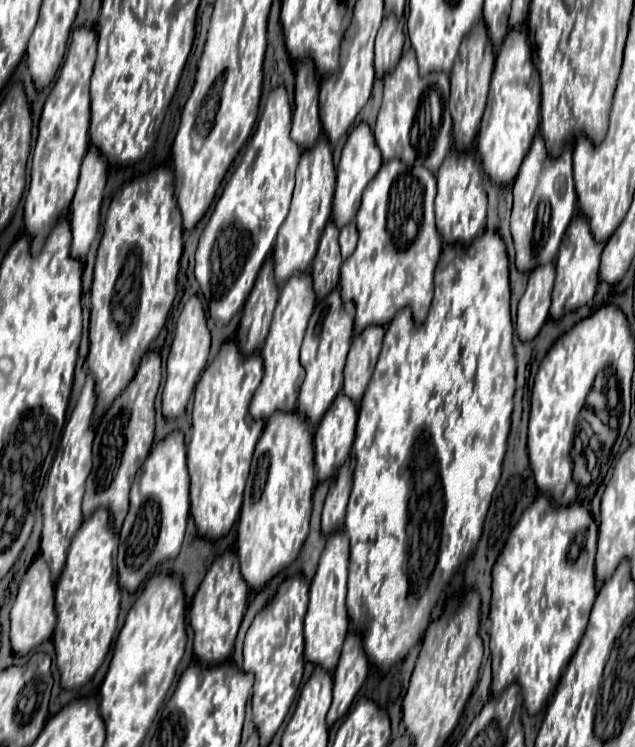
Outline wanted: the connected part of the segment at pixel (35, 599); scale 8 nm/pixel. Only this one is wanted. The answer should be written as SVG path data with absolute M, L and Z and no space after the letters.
M40 554L34 558L34 562L28 566L26 574L20 580L18 596L10 612L10 642L12 650L18 654L28 654L34 646L48 640L52 636L52 630L56 626L56 608L54 608L54 582L50 578L50 570L46 562L40 558Z

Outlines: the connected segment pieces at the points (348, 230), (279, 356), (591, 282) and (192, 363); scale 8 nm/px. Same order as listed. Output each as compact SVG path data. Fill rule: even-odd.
M350 222L346 226L340 228L340 250L342 250L342 258L346 260L352 250L356 248L356 242L358 242L358 230L356 230L356 224Z
M310 272L292 274L292 278L288 278L288 282L284 282L284 286L280 288L280 298L278 298L278 306L274 312L274 320L272 320L270 332L266 336L266 342L260 350L262 360L264 360L264 378L252 398L252 404L250 404L250 414L254 418L266 420L276 410L290 412L296 408L298 388L304 380L304 368L298 360L298 352L300 352L304 330L306 330L308 318L314 310L314 304L316 304L316 296L312 290Z
M578 214L572 218L564 240L558 250L556 258L556 282L554 282L554 292L552 292L552 306L550 306L550 316L560 318L570 310L576 310L578 306L584 306L592 300L598 284L598 264L600 264L600 252L602 244L598 244L590 232L590 222L586 216Z
M192 296L184 304L184 308L178 316L176 334L174 334L174 342L172 342L168 364L166 364L168 376L166 376L166 384L164 384L164 392L162 392L162 412L166 418L176 418L176 416L184 414L188 398L190 398L190 394L200 378L200 372L206 366L208 352L210 352L210 332L206 328L204 308L202 308L202 302L196 296Z

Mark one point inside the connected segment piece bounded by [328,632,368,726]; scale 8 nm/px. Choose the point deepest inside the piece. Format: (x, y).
(352, 669)

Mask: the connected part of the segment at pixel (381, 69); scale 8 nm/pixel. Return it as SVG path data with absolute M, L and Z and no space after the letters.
M394 14L382 20L374 45L374 68L378 78L394 70L396 62L402 56L405 22L405 17L398 19Z

